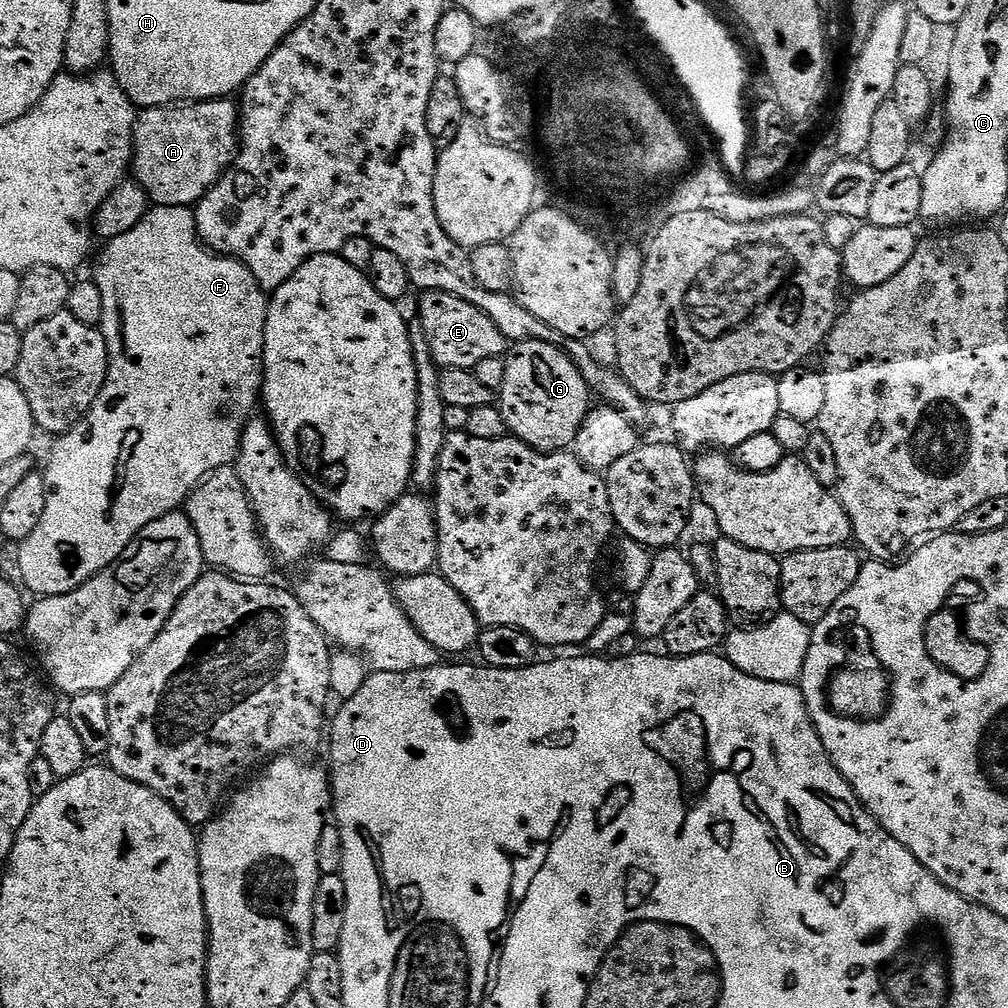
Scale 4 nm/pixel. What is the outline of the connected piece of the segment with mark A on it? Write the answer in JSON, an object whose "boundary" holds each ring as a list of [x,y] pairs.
{"boundary":[[[228,98],[206,100],[183,110],[172,106],[145,108],[137,115],[136,129],[132,132],[134,180],[144,189],[153,205],[171,210],[184,208],[187,204],[195,205],[215,184],[219,184],[220,177],[232,167],[237,156],[232,152],[232,120],[228,120],[228,116],[232,116],[232,112],[228,112],[231,101]]]}

